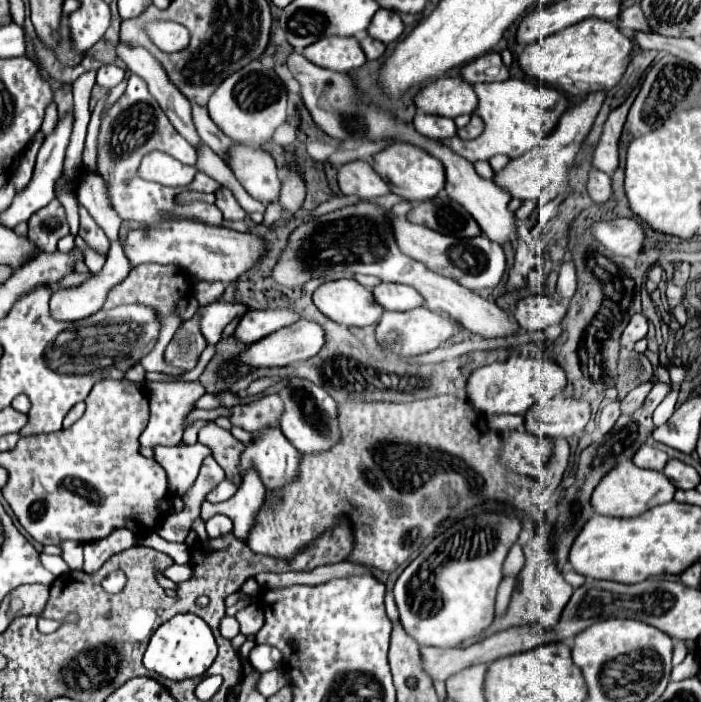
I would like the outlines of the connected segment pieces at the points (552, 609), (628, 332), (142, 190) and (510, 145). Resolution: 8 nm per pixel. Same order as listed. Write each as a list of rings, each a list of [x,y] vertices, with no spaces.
[[[552,520],[542,522],[538,526],[534,538],[524,546],[526,562],[524,562],[524,568],[520,570],[520,574],[516,576],[518,584],[512,594],[512,602],[508,606],[508,612],[502,618],[496,618],[492,622],[492,626],[484,634],[480,634],[482,638],[490,636],[498,630],[506,630],[512,626],[522,626],[522,624],[532,624],[532,622],[538,622],[544,628],[556,626],[560,612],[564,610],[566,602],[570,600],[574,588],[564,580],[562,572],[558,572],[558,566],[554,564],[554,556],[550,556],[550,524],[552,524]]]
[[[634,314],[630,324],[626,326],[626,330],[622,333],[620,337],[621,349],[626,348],[626,350],[634,350],[636,342],[646,338],[646,332],[648,332],[648,320],[642,316],[642,314]]]
[[[132,74],[128,78],[126,92],[108,108],[100,122],[98,132],[98,174],[102,176],[108,198],[112,208],[122,220],[134,220],[146,228],[152,228],[154,224],[162,224],[162,212],[174,214],[172,220],[198,220],[210,226],[222,226],[222,212],[216,210],[216,206],[208,206],[204,202],[194,202],[190,206],[178,206],[174,204],[174,196],[180,192],[180,188],[168,188],[154,182],[140,180],[136,176],[136,170],[140,166],[140,160],[150,150],[162,150],[178,158],[182,164],[196,164],[196,150],[192,144],[182,140],[178,132],[174,132],[174,126],[158,108],[158,102],[150,96],[146,82]]]
[[[516,78],[490,84],[472,84],[472,88],[478,96],[478,108],[474,114],[484,120],[484,132],[474,140],[460,140],[458,136],[442,140],[448,148],[470,162],[490,160],[494,154],[506,154],[512,160],[526,154],[556,128],[560,114],[564,114],[568,108],[568,100],[558,90],[548,86],[534,86]]]

